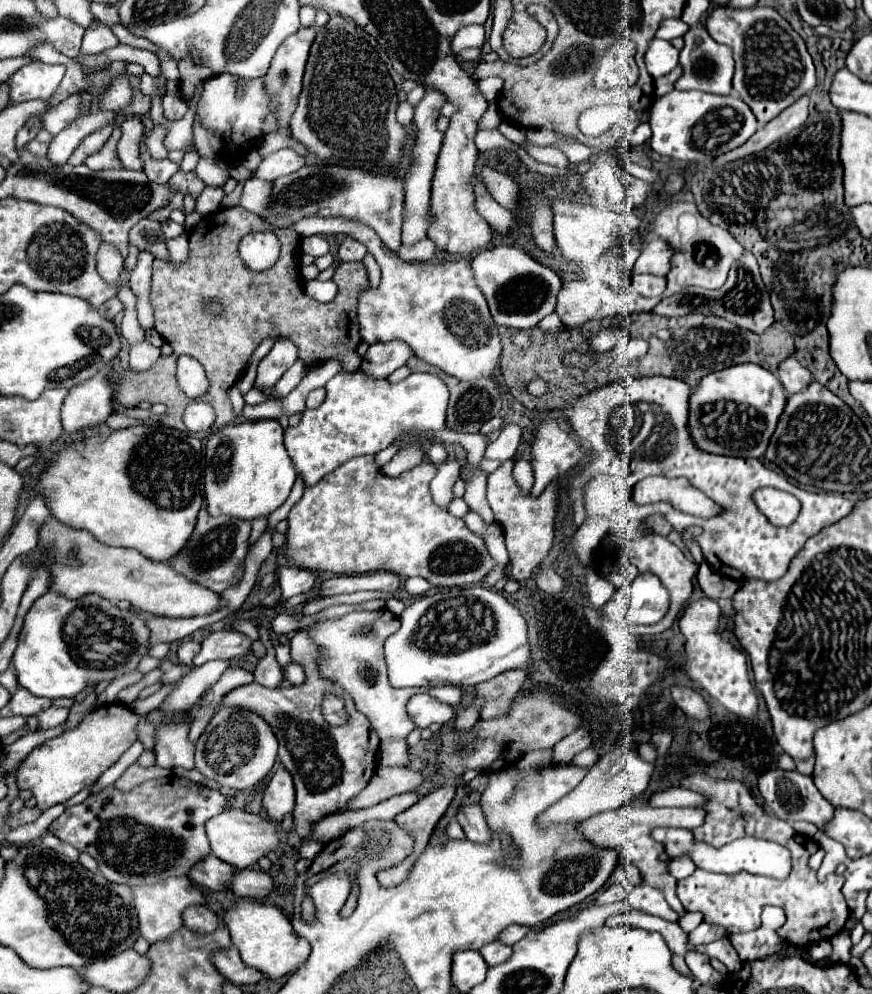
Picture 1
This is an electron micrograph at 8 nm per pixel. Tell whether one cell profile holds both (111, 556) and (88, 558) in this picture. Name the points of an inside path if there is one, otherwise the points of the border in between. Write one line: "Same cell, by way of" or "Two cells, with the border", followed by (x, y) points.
Same cell, by way of (97, 553)

